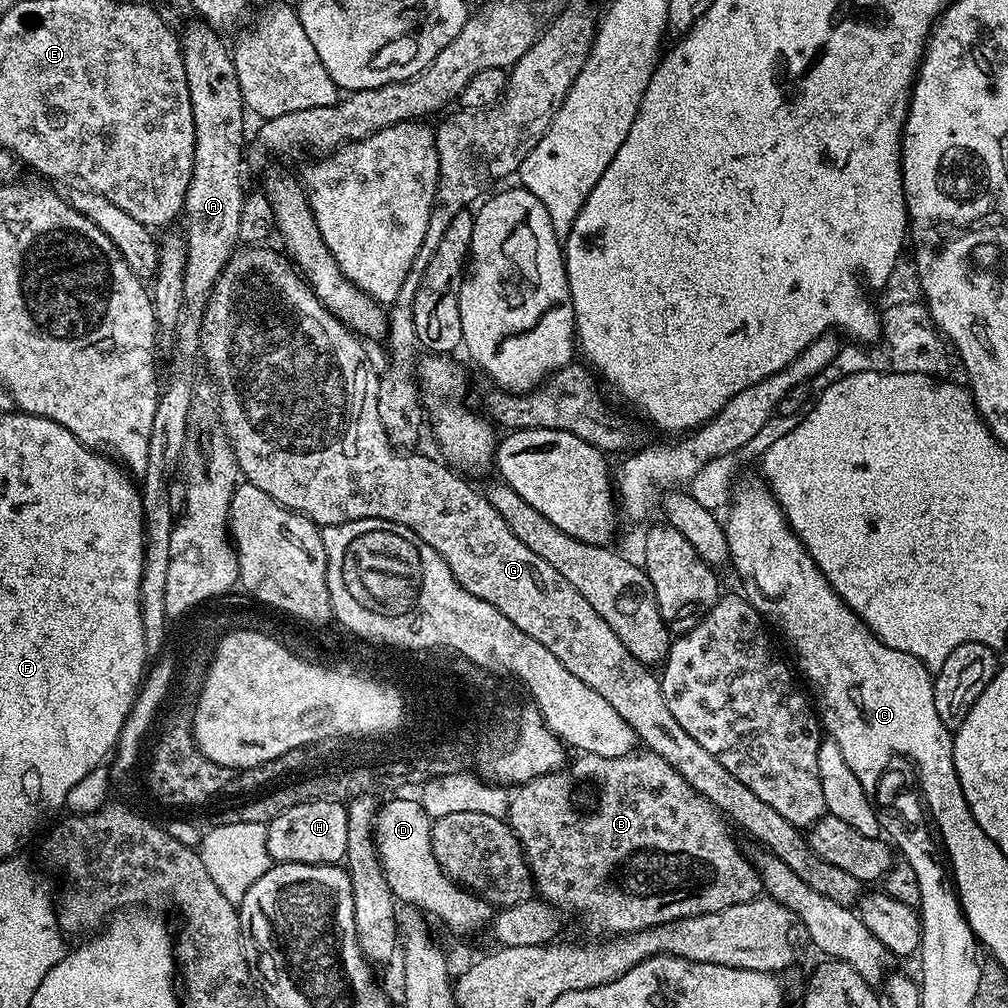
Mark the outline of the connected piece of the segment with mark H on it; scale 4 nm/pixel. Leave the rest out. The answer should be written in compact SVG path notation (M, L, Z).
M336 801L304 802L268 823L266 850L277 864L337 864L346 856L348 809Z

